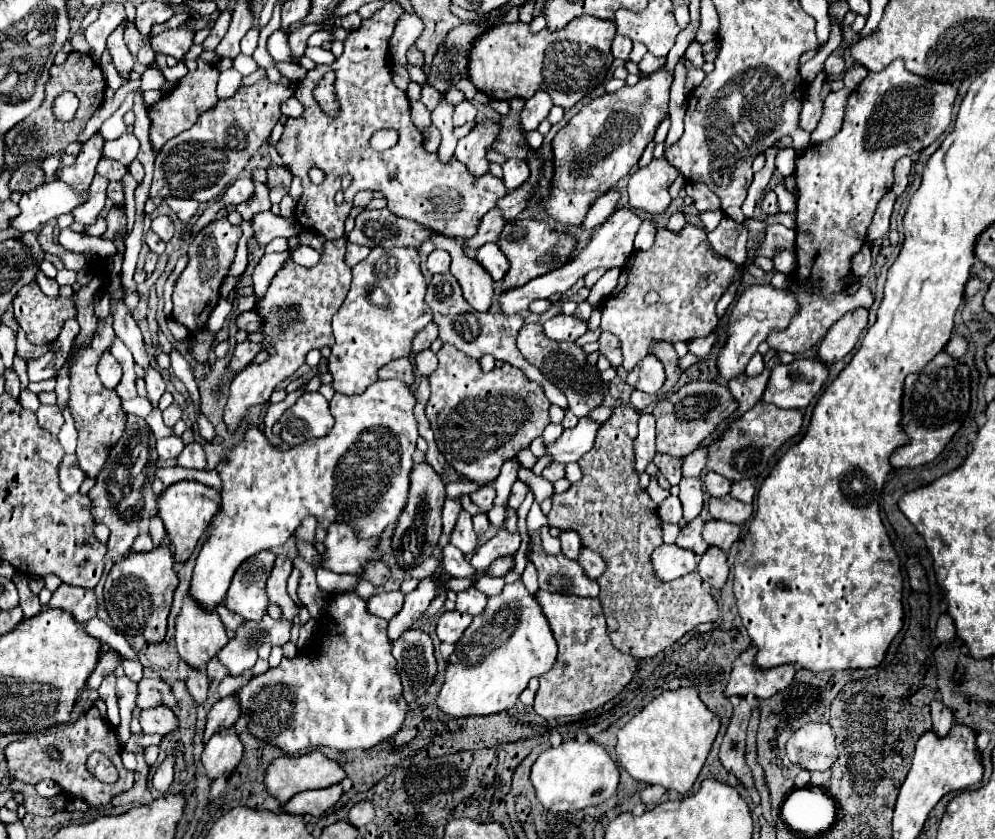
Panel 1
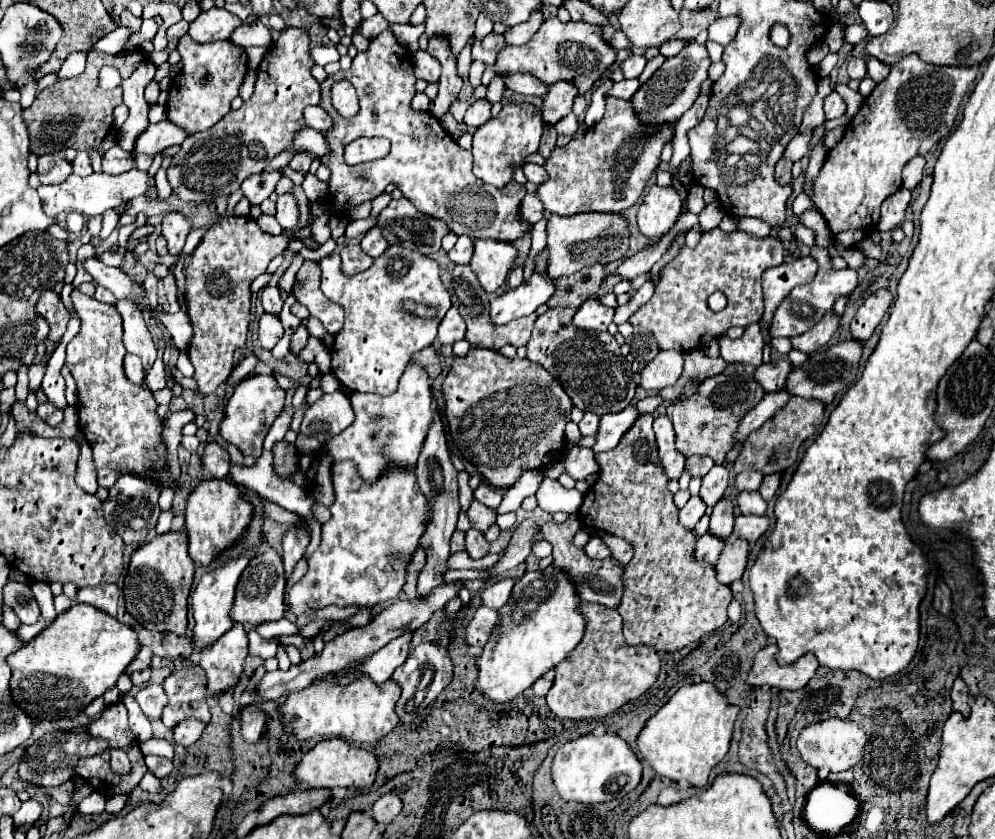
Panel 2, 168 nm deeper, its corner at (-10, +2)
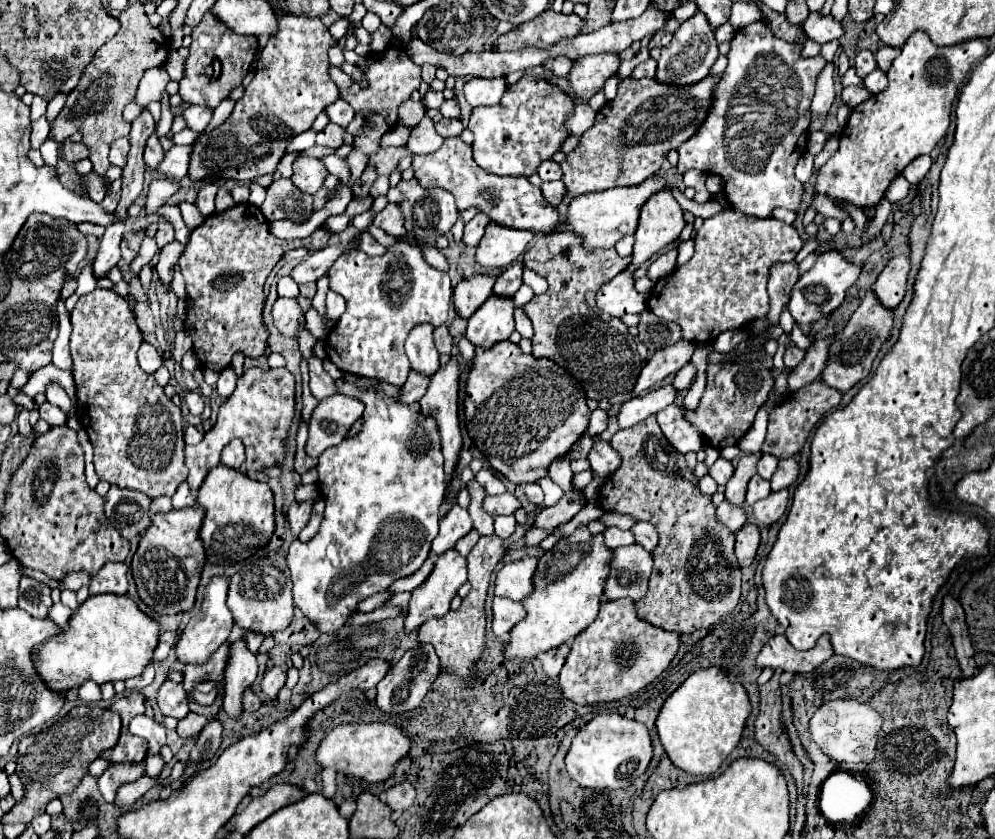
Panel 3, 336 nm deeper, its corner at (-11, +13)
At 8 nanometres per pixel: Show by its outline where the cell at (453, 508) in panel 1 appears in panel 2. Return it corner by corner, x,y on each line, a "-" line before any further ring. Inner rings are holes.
472,499
472,503
470,503
466,515
468,515
472,527
478,529
478,531
486,531
486,529
496,521
496,513
494,513
494,509
482,505
482,503
476,501
476,499

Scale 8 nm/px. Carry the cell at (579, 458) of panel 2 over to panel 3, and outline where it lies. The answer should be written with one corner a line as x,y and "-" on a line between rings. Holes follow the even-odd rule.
595,440
595,446
589,452
587,460
591,462
591,470
601,478
609,478
609,474
613,474
621,464
619,452
609,442
603,440

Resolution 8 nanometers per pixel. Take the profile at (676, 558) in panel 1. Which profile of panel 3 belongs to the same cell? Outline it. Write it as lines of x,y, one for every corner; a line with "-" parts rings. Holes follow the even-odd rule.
723,500
721,506
717,506
717,514
719,514
719,520
733,532
739,532
741,526
747,522
747,510
733,506
727,500

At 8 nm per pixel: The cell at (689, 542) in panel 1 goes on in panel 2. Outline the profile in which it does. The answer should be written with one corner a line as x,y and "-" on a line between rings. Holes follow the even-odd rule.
718,501
710,515
708,533
726,541
732,533
732,523
734,523
734,505
730,501

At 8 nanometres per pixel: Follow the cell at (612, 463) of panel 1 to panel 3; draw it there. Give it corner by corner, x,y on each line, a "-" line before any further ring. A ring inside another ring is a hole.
653,416
619,430
611,446
619,450
623,464
605,480
601,506
607,512
647,520
659,530
649,590
645,598
635,604
639,618
679,634
717,624
725,614
735,610
741,598
741,568
735,558
735,534
717,520
711,496
699,490
699,478
691,468
687,472
685,456
667,442

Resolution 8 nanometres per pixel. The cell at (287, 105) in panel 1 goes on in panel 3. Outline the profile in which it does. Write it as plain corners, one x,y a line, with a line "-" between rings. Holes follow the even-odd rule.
339,98
337,102
333,102
331,106
327,106
327,110
325,110
327,114
329,114
329,118
331,118
331,122
333,124
339,124
339,126
347,126
351,120
353,120
353,116
355,116
355,110
349,106
349,102
347,100
343,100
343,98

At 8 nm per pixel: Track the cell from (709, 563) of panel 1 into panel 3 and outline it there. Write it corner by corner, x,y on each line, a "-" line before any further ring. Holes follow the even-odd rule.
745,524
739,532
737,532
737,542
735,542
735,554
739,560
739,566
751,566
751,562
755,560
757,548
761,542
761,532
757,528
757,524

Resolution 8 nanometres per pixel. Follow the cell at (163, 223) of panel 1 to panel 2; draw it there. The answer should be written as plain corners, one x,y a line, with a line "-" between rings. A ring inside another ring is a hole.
168,213
162,219
162,235
168,241
170,255
176,257
180,253
180,249
186,243
186,235
188,235
190,227
192,227
192,223
184,215
180,215
180,213

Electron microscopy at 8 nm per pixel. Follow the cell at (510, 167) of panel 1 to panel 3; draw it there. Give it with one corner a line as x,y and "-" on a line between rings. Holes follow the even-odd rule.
555,160
543,162
543,166
539,166
539,172
537,174
541,176
541,180
559,180
563,176
561,166

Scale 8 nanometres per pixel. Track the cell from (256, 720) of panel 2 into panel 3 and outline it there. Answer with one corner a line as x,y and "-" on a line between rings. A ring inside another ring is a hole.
271,666
267,672
265,672
265,678
263,678
263,684
261,684
261,692
267,694
267,698
277,698
277,692
285,686
285,680
287,680
287,672
281,670
281,666

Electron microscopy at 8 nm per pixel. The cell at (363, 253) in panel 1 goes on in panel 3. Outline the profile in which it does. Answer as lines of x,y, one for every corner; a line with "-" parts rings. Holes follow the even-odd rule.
387,204
373,220
375,226
379,226
381,230
385,230
391,236
405,236
407,234
403,222
405,222
405,218
403,218
403,212
397,204

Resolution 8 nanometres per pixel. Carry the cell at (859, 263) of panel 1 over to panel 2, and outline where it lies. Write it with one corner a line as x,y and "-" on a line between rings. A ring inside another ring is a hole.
830,245
828,251
830,251
832,257
842,255
842,257
846,259
848,267
852,267
852,269
860,269
860,267
864,265
864,261
866,261
866,255
864,255
860,249
834,249
834,247

